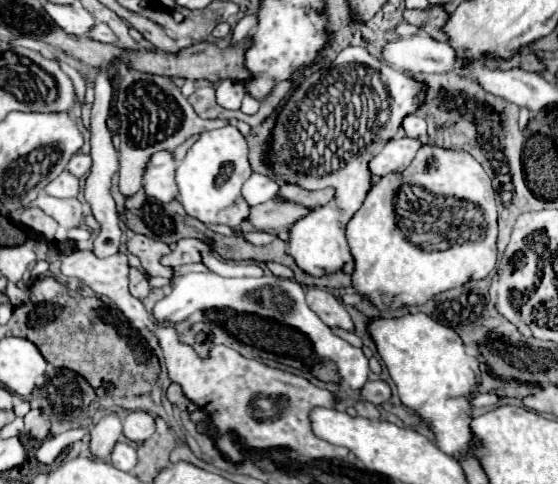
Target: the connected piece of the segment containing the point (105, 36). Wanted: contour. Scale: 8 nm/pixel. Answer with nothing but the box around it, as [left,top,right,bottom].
[87,24,115,44]

